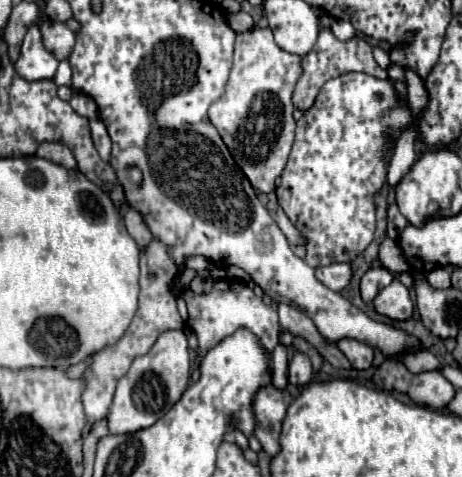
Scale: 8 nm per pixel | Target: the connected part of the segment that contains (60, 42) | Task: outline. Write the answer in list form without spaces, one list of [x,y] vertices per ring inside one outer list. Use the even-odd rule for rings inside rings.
[[[42,20],[42,40],[44,48],[52,52],[58,60],[66,60],[74,48],[74,32],[64,22]]]

